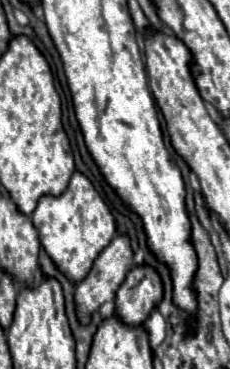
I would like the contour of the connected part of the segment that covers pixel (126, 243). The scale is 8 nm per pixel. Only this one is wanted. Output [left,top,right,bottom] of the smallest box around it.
[75,233,133,323]

